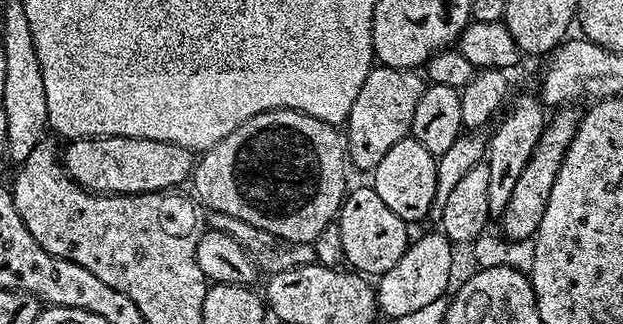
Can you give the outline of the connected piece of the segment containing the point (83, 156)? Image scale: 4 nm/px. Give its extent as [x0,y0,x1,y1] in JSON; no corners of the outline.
[61,137,197,193]

